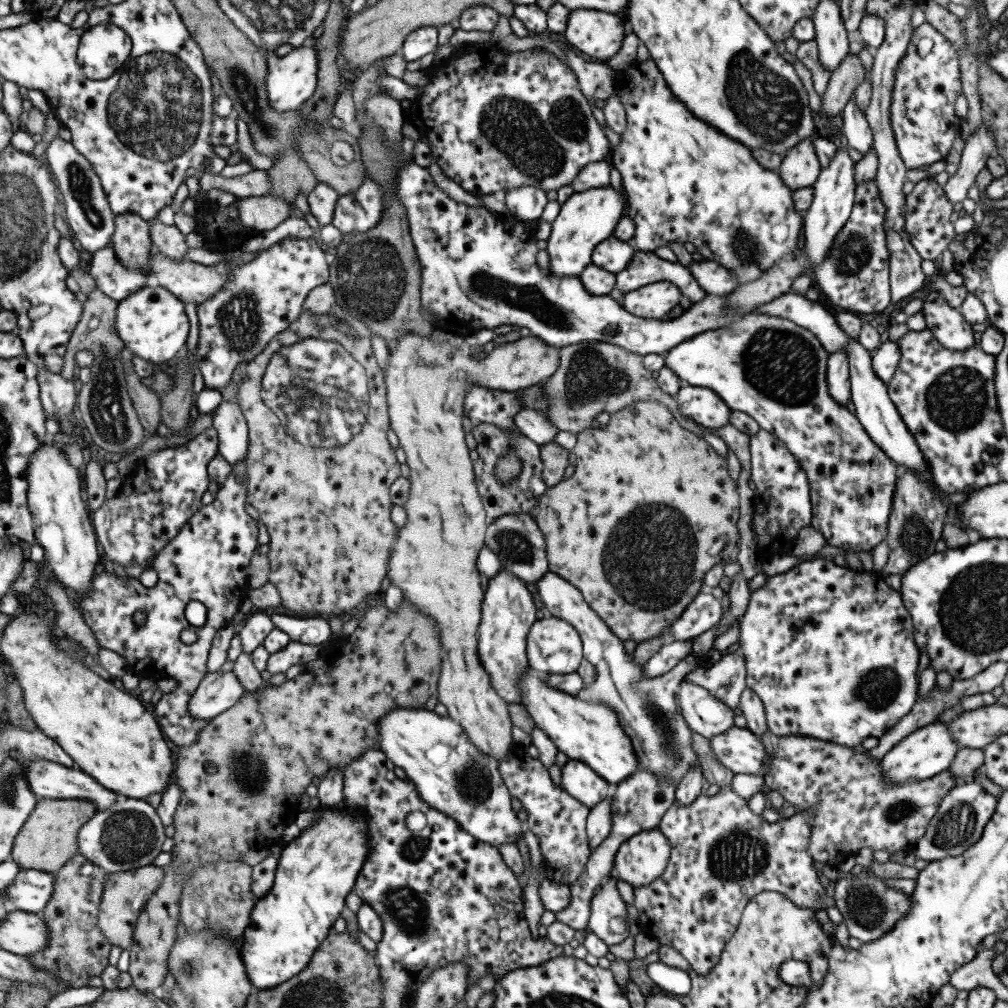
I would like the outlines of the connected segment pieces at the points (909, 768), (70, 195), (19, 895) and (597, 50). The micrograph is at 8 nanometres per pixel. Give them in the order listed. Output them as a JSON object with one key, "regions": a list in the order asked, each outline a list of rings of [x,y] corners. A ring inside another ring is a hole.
{"regions":[[[[942,721],[927,724],[906,735],[897,742],[880,760],[881,769],[889,783],[923,781],[949,768],[959,746],[952,738],[949,726]]],[[[59,136],[53,138],[44,153],[44,160],[58,184],[58,195],[64,198],[69,230],[82,248],[95,253],[111,242],[115,229],[115,214],[109,206],[101,180],[90,161],[74,148],[70,141]]],[[[21,869],[14,883],[5,890],[10,906],[28,913],[42,914],[54,889],[54,874]]],[[[572,10],[568,15],[565,38],[578,51],[606,63],[622,48],[624,25],[624,21],[611,12]]]]}

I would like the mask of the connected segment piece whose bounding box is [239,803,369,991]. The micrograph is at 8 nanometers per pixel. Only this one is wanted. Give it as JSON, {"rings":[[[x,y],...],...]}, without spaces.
{"rings":[[[340,803],[336,806],[328,807],[327,809],[322,808],[322,806],[319,805],[314,805],[314,811],[315,814],[317,814],[317,821],[311,827],[302,829],[297,838],[294,838],[294,840],[285,845],[285,848],[280,850],[274,885],[264,898],[257,900],[258,903],[255,904],[250,916],[250,923],[243,932],[239,946],[240,960],[242,960],[243,965],[246,967],[248,978],[253,984],[254,990],[268,990],[281,985],[283,982],[295,977],[308,966],[312,956],[314,956],[314,952],[316,952],[318,946],[322,945],[322,942],[328,937],[334,924],[338,921],[338,918],[340,918],[346,905],[346,897],[353,892],[358,874],[363,868],[364,861],[369,854],[369,824],[367,823],[365,816],[362,813],[358,813],[357,808],[356,813],[351,813],[342,803]]]}

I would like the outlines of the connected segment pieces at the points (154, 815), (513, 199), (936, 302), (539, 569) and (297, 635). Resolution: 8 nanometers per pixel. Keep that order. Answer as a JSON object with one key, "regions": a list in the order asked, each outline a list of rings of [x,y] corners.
{"regions":[[[[129,797],[126,798],[126,811],[116,810],[114,806],[106,807],[96,811],[94,816],[80,827],[77,852],[108,874],[134,870],[152,865],[162,852],[162,843],[166,837],[164,828],[157,810],[152,805],[144,802],[144,799],[130,800]]],[[[521,186],[514,190],[508,190],[504,194],[505,204],[511,214],[512,219],[520,221],[538,219],[542,216],[544,206],[548,204],[546,190],[535,186]]],[[[936,291],[927,295],[922,311],[926,320],[926,329],[931,330],[936,340],[946,349],[965,351],[978,345],[974,339],[972,325],[959,313],[958,309],[950,307]]],[[[530,513],[505,514],[486,526],[484,544],[500,559],[504,570],[528,583],[536,583],[549,571],[544,536]]],[[[282,613],[272,615],[273,625],[286,633],[291,641],[324,646],[332,640],[328,621],[320,617],[290,616]]]]}

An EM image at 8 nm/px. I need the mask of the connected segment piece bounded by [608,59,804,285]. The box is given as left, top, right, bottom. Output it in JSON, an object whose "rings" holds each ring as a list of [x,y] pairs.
{"rings":[[[648,59],[646,62],[635,60],[634,64],[629,66],[628,70],[618,72],[620,73],[620,78],[622,78],[622,86],[624,88],[616,87],[615,89],[615,94],[619,96],[627,114],[626,130],[621,134],[621,141],[618,146],[613,148],[608,160],[611,166],[617,168],[621,174],[624,197],[627,201],[627,215],[635,222],[635,235],[632,238],[632,244],[636,246],[637,250],[655,251],[660,246],[669,246],[673,242],[682,244],[690,242],[690,244],[694,244],[695,251],[698,254],[702,254],[704,260],[717,262],[728,270],[732,270],[737,276],[740,285],[756,280],[765,272],[774,268],[775,264],[778,264],[785,256],[789,256],[801,242],[800,236],[803,230],[804,212],[797,211],[797,208],[794,206],[792,200],[792,192],[794,191],[782,182],[780,175],[774,173],[773,170],[760,166],[751,155],[750,148],[729,136],[724,136],[707,122],[696,118],[679,101],[679,98],[672,94],[654,61],[651,59]]]}

